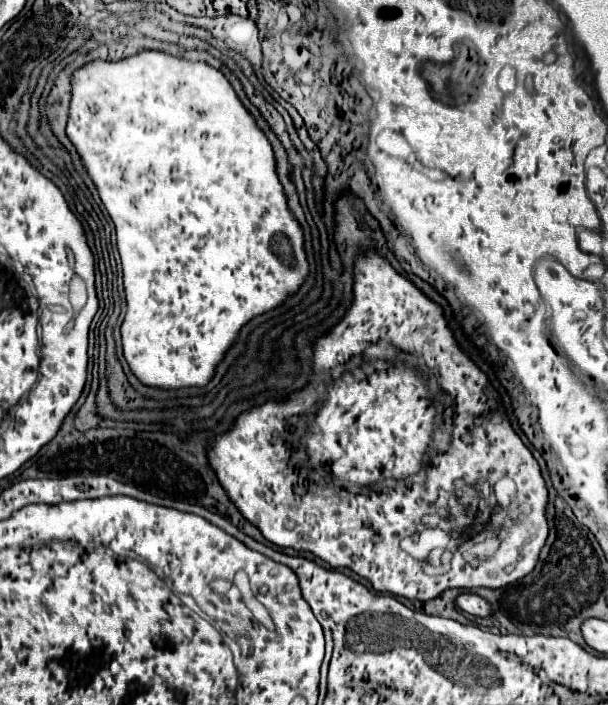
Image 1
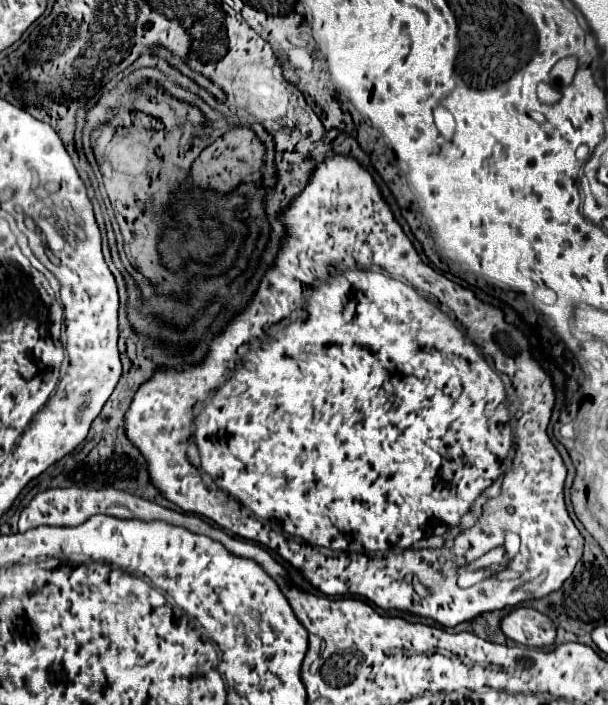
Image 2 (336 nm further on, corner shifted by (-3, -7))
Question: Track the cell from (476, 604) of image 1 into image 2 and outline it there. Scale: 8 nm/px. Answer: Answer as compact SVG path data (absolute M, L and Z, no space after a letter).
M518 607L508 613L502 619L502 631L526 647L546 647L556 639L556 625L552 625L552 619L532 607Z

